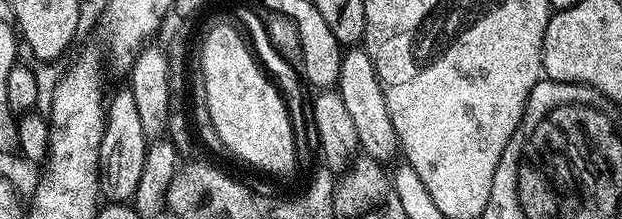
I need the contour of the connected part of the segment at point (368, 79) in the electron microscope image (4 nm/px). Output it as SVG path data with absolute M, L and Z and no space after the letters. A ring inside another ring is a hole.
M354 46L342 54L335 90L343 97L344 106L358 133L358 146L363 151L365 149L364 154L378 161L386 161L393 154L396 156L399 144L395 125L391 125L391 113L387 113L387 101L375 73L375 65L371 65L371 57L365 52L364 46Z

